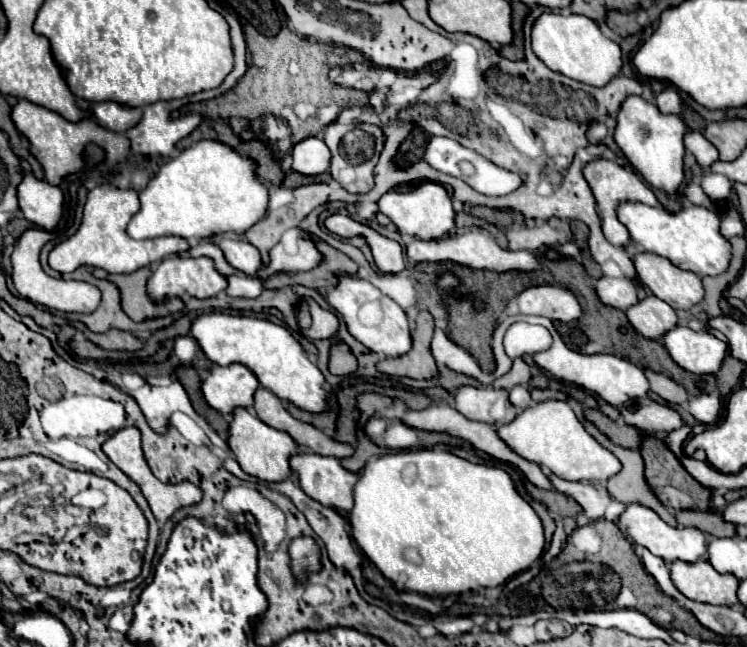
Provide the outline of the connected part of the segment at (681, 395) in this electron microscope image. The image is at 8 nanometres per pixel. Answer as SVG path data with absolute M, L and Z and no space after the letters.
M643 369L645 377L649 377L649 385L651 391L655 391L661 399L665 399L671 405L683 405L689 399L689 393L685 391L683 385L679 385L675 379L663 375L663 373L655 373L651 369Z

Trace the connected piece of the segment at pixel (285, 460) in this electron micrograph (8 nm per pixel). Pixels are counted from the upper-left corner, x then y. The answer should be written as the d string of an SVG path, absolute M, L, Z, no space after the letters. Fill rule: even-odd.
M235 409L233 411L233 419L229 423L227 445L233 451L237 463L241 465L241 469L245 473L257 477L257 479L263 479L263 481L283 481L291 473L289 457L293 453L301 451L297 447L297 443L287 433L265 425L259 417L255 417L247 409Z

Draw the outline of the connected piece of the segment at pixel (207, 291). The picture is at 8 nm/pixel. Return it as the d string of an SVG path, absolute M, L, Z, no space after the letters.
M175 255L175 257L163 259L157 265L157 269L153 271L151 279L147 281L147 291L157 301L161 301L165 297L183 297L183 295L205 299L205 297L213 297L213 295L221 293L225 287L227 287L227 279L221 273L217 273L213 259L209 259L209 257L195 259L195 257Z

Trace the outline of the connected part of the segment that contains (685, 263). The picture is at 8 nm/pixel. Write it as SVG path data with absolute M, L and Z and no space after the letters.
M625 201L619 203L617 217L627 227L631 239L637 245L641 245L649 253L673 261L681 269L693 271L695 275L703 277L703 275L719 275L729 265L731 259L729 241L723 239L719 233L719 217L705 207L687 205L671 213L663 207L649 207L635 201Z

